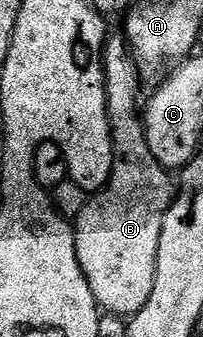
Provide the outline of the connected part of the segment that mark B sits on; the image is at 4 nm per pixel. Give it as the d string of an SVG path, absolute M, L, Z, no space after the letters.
M107 37L102 47L102 71L105 74L106 112L110 121L110 136L114 167L112 176L101 190L87 201L85 208L77 214L73 223L76 260L92 288L92 296L105 313L119 316L132 316L140 312L152 292L154 273L156 272L156 252L160 242L160 228L164 216L174 198L176 189L172 178L169 178L167 167L161 166L148 148L146 128L140 117L140 100L138 102L138 77L140 71L125 37Z

